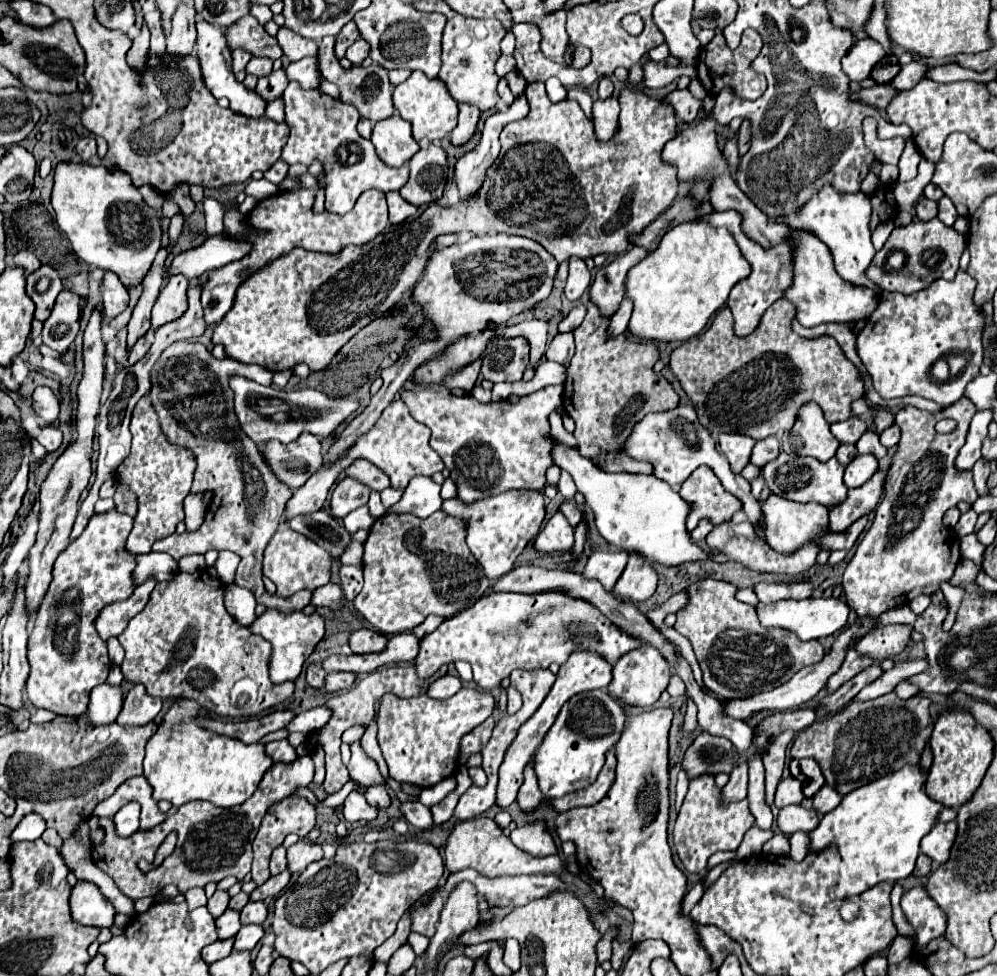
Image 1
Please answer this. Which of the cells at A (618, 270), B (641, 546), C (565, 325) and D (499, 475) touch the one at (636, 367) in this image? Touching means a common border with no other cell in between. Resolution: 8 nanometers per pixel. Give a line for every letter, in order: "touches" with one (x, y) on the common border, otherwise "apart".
A: touches (598, 310)
B: touches (609, 471)
C: touches (583, 319)
D: touches (562, 394)

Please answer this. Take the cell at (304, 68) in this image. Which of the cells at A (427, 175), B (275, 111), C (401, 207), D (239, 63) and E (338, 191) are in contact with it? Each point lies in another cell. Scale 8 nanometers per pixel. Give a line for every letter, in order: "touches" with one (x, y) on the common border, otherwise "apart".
A: apart
B: apart
C: apart
D: apart
E: touches (302, 86)

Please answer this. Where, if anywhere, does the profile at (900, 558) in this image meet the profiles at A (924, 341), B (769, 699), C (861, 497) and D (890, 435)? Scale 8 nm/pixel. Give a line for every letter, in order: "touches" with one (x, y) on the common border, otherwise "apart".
A: touches (955, 401)
B: touches (868, 617)
C: touches (882, 492)
D: touches (900, 432)

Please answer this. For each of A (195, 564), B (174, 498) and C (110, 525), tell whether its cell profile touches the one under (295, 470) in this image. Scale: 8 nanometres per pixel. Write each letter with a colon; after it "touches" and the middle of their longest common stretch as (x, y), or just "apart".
A: apart
B: apart
C: apart

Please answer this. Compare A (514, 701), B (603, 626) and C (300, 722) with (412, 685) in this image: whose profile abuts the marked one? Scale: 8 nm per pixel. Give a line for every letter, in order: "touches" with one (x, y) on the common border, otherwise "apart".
A: apart
B: touches (430, 676)
C: touches (325, 723)

